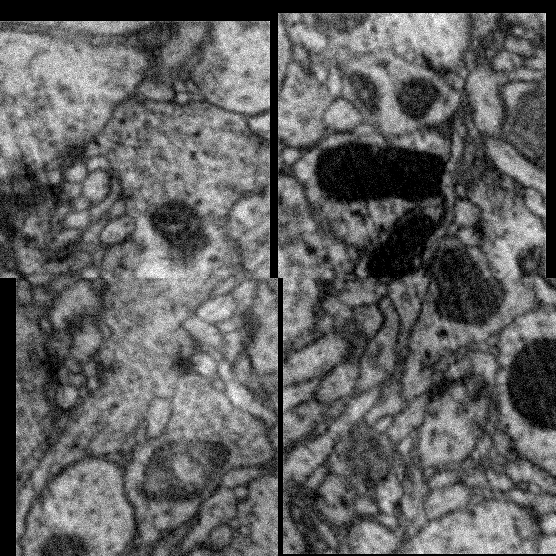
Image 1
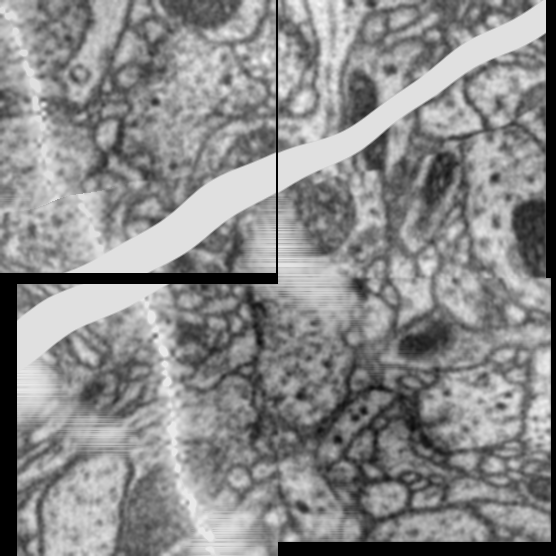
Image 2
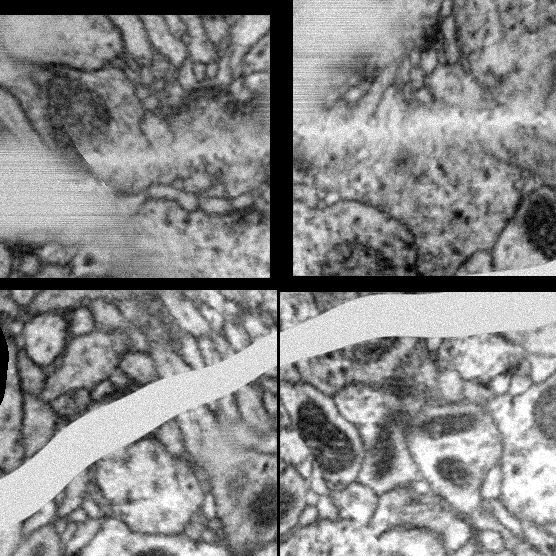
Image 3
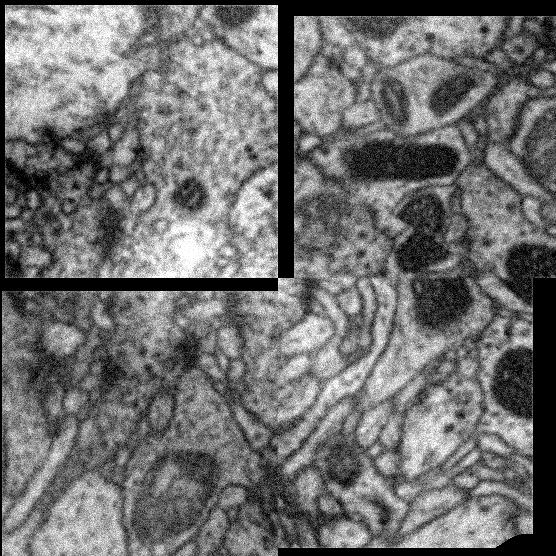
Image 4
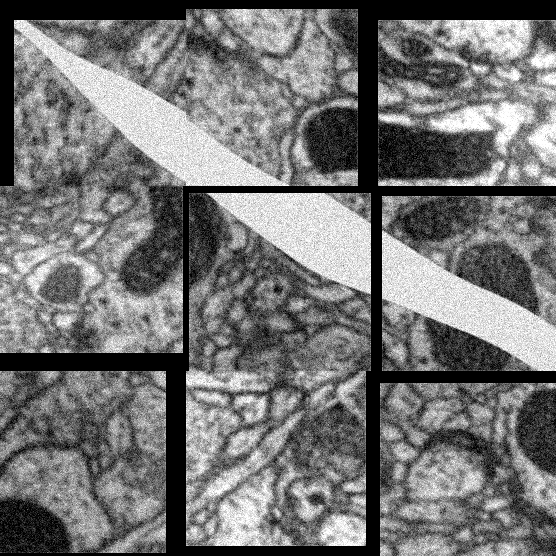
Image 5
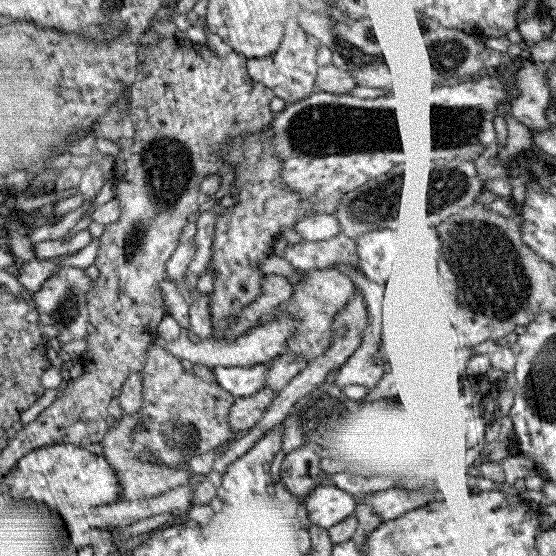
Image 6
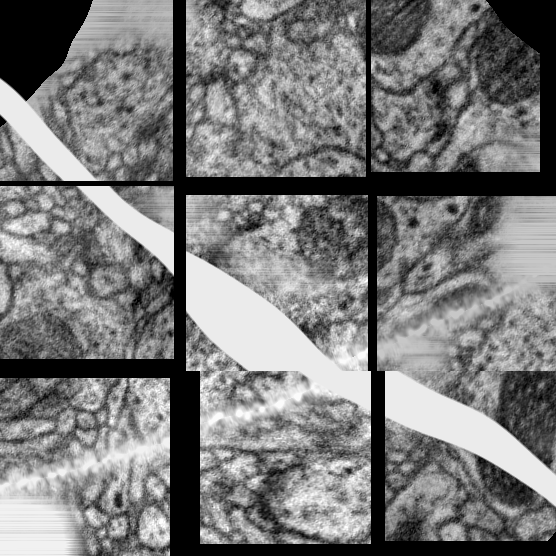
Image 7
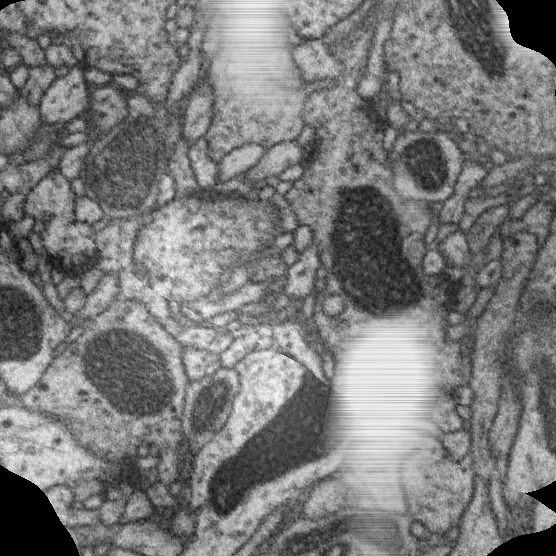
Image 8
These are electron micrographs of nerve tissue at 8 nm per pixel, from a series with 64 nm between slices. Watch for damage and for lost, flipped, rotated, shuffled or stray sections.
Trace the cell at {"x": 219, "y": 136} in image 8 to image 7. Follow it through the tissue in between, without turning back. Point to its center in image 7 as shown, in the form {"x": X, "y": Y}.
{"x": 58, "y": 337}

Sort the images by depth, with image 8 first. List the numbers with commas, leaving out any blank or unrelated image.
8, 5, 6, 1, 4, 3, 7, 2

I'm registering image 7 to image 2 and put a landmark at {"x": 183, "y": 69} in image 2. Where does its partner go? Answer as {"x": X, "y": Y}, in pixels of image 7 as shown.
{"x": 333, "y": 74}

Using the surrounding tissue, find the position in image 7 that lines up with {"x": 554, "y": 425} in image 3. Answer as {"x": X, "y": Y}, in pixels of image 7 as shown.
{"x": 516, "y": 90}

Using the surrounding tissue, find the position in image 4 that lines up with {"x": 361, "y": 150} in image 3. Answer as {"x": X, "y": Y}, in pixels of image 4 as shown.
{"x": 182, "y": 236}

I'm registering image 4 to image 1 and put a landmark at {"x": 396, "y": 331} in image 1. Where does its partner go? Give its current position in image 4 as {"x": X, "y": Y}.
{"x": 374, "y": 314}

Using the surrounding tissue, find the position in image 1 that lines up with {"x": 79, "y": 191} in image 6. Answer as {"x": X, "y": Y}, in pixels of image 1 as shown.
{"x": 83, "y": 206}

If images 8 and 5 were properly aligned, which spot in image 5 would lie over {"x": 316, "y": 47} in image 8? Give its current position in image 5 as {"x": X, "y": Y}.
{"x": 83, "y": 439}

